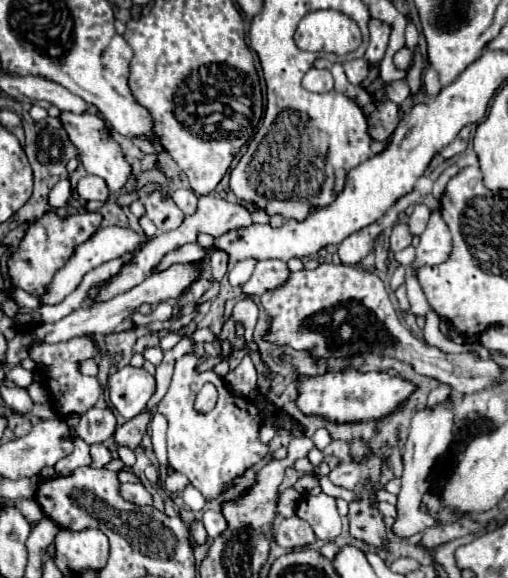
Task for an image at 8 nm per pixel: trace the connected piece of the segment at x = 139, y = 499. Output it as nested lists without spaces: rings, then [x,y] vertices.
[[[121,483],[119,485],[119,495],[125,501],[131,501],[135,505],[151,505],[151,495],[141,483]]]

